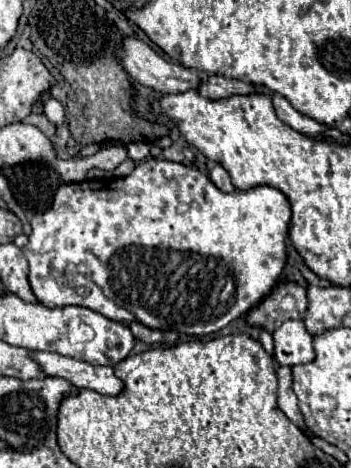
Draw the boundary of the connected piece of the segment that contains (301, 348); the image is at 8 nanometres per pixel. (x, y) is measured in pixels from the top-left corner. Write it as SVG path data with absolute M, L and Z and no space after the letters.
M288 320L274 330L274 360L280 366L298 366L314 360L312 334L302 320Z

